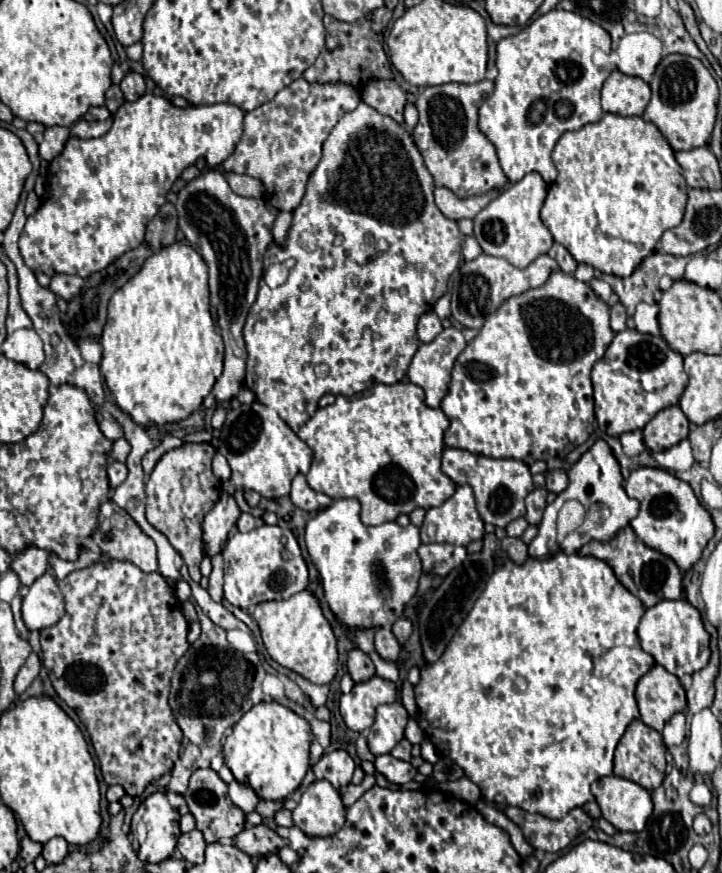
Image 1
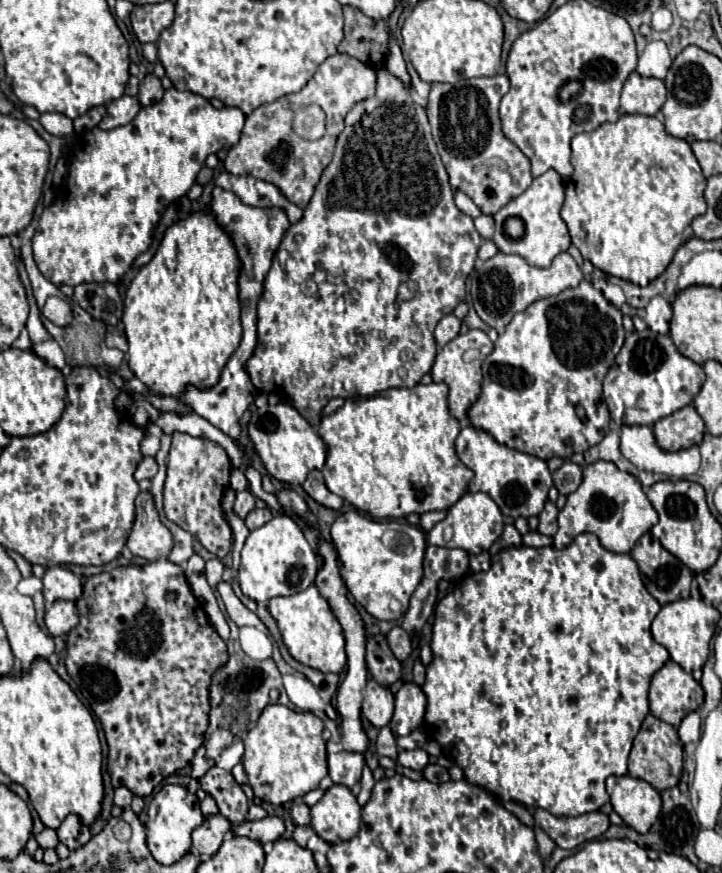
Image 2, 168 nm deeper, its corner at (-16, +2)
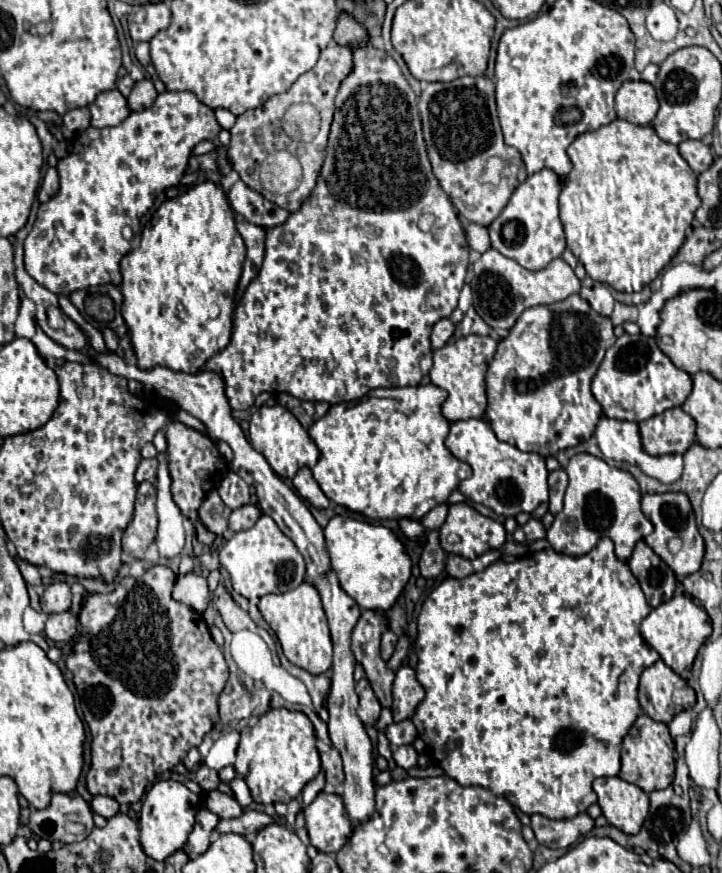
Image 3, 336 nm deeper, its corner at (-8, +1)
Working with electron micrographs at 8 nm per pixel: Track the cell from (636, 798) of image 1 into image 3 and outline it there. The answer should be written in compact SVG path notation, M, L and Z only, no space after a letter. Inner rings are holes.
M620 777L596 779L592 787L608 823L626 835L636 835L648 815L648 793Z

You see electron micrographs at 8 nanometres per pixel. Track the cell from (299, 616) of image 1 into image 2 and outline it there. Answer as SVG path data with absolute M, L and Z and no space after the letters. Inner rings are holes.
M310 586L294 596L272 598L268 610L274 616L284 646L288 648L294 660L298 660L304 666L316 668L324 674L340 674L346 668L344 632L340 628L340 622L336 620L336 614L332 612L332 606L328 604L328 600L324 600L324 596L320 596L316 586Z

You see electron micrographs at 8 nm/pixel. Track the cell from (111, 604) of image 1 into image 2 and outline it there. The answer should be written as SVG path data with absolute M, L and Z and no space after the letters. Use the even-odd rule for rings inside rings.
M162 558L156 562L148 562L144 566L136 566L136 564L128 564L128 566L118 566L110 572L102 572L98 576L88 576L82 580L82 596L76 600L78 606L78 616L80 622L76 628L72 628L68 632L68 640L66 640L66 670L70 674L70 678L76 682L76 686L80 688L84 700L90 704L92 712L98 716L104 734L106 734L106 742L108 742L108 772L112 778L112 786L126 786L130 792L146 798L154 792L156 786L162 784L164 778L168 778L170 774L174 774L176 770L184 768L196 754L196 750L202 746L204 740L204 732L208 728L208 710L210 710L210 702L208 702L208 686L210 686L210 678L212 672L222 666L228 660L226 654L226 644L224 640L216 634L214 626L210 624L204 606L196 600L196 596L190 590L190 584L184 576L184 570L178 564L172 564L170 560ZM168 594L176 594L174 600L168 598Z

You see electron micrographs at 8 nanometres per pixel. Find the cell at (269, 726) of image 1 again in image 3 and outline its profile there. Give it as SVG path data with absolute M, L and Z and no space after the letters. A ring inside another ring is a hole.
M272 709L258 719L254 727L248 727L238 745L238 757L234 763L236 777L242 777L256 803L290 803L300 797L304 785L312 781L320 771L320 755L316 749L316 735L312 721L300 711Z

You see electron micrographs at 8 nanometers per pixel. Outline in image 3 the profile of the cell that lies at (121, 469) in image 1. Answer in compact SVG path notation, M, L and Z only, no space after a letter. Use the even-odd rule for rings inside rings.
M142 459L142 463L138 465L138 471L136 471L136 481L138 483L154 481L156 469L158 469L158 461L156 459Z

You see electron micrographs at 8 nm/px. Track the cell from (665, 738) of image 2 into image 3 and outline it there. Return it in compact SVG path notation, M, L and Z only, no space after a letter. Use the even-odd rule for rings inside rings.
M640 715L624 737L622 745L622 769L618 773L620 779L638 785L646 793L656 789L666 789L674 779L674 739L668 731L666 723L654 721L648 715Z

